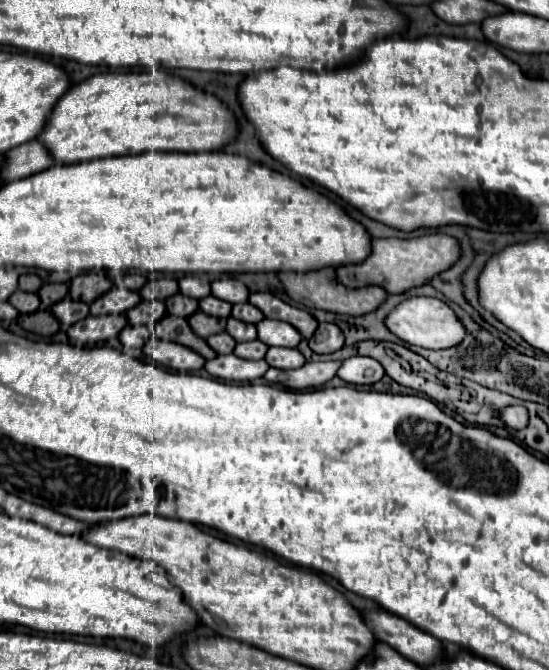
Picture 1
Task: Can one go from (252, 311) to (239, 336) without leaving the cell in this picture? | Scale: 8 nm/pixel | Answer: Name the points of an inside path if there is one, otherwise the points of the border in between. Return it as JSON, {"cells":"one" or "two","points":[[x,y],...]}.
{"cells":"two","points":[[231,317],[237,318],[238,320],[242,320],[242,322],[247,322],[256,325]]}

